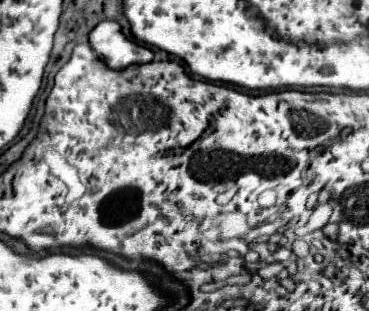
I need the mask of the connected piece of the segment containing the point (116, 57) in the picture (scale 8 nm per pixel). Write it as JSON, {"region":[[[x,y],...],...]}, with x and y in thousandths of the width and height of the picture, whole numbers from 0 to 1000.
{"region":[[[314,68],[266,74],[244,106],[244,145],[298,222],[341,222],[417,190],[417,164],[347,125]]]}

